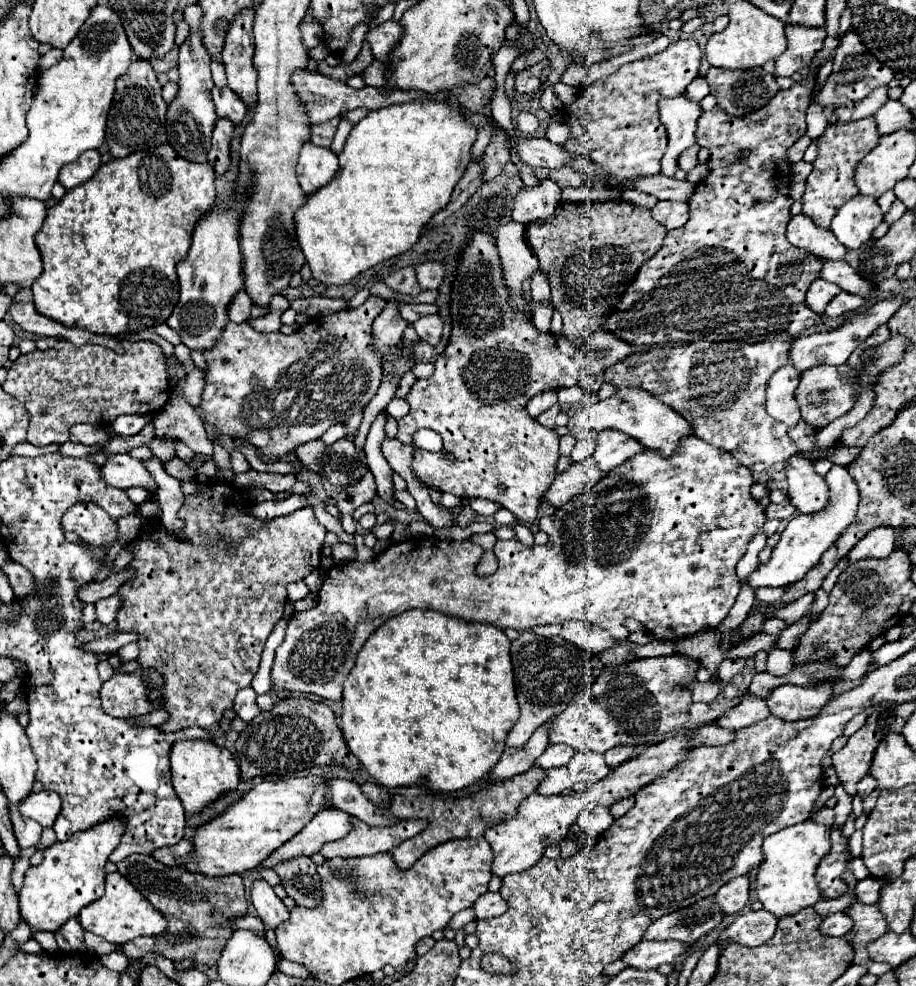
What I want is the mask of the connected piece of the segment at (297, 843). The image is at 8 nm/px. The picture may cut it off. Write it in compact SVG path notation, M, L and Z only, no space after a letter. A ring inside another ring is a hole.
M339 808L323 810L311 820L295 838L291 838L287 844L277 848L267 860L263 860L263 868L275 868L277 864L283 864L295 856L309 856L313 852L319 852L319 848L325 842L339 840L351 830L349 814L341 812Z

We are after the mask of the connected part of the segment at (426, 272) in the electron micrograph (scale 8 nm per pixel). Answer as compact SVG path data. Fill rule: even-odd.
M425 262L425 264L419 264L415 270L417 270L419 286L423 290L439 288L439 284L445 278L445 264L443 262Z

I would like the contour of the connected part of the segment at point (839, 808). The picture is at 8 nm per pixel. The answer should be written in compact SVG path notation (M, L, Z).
M839 784L837 786L837 806L835 806L835 824L833 826L839 826L843 828L843 824L847 822L847 816L851 814L851 796L845 792L845 788Z

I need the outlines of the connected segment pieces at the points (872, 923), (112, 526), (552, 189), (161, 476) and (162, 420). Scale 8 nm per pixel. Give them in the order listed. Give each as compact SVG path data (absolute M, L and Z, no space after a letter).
M857 900L849 908L845 908L845 914L853 920L851 932L845 936L845 940L855 950L853 964L867 966L871 962L867 956L867 944L871 940L881 938L885 932L889 932L885 916L879 912L879 904L867 906L867 904L861 904Z
M77 504L63 516L63 530L79 534L87 544L107 548L117 540L117 524L95 504Z
M543 180L539 186L523 188L517 194L513 220L519 224L543 220L553 214L559 202L561 202L561 188L553 180Z
M151 460L151 462L145 462L147 470L153 472L151 476L157 480L159 484L159 492L157 492L157 500L161 504L161 510L163 510L163 516L161 516L161 522L165 526L167 532L179 532L185 527L185 522L180 518L177 518L177 512L183 505L184 494L181 491L181 480L165 474L163 466L159 460Z
M173 356L169 360L171 360L173 368L177 370L179 386L173 390L175 392L173 402L163 406L153 420L155 436L159 436L159 438L175 436L175 438L183 440L193 452L211 458L213 456L213 444L205 432L205 424L203 424L199 412L193 406L189 406L181 396L177 396L177 392L183 386L183 380L185 380L185 370L181 368L181 364Z

